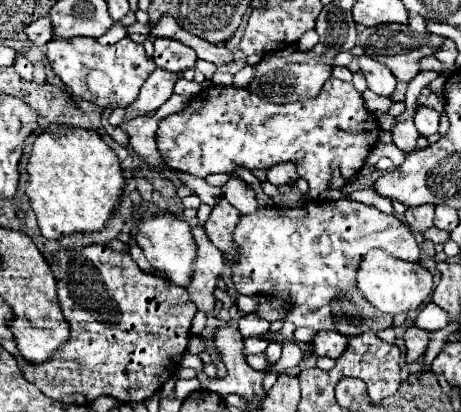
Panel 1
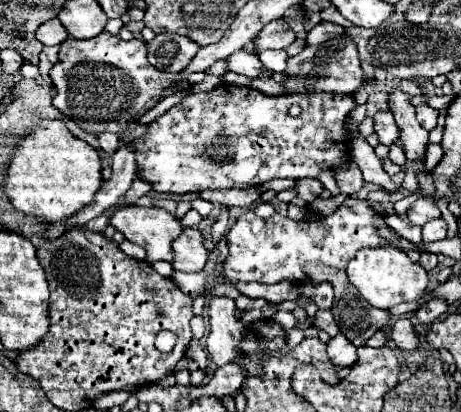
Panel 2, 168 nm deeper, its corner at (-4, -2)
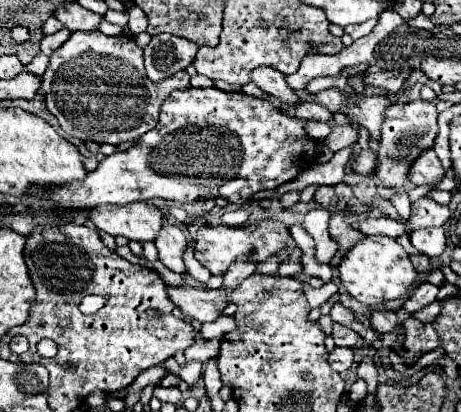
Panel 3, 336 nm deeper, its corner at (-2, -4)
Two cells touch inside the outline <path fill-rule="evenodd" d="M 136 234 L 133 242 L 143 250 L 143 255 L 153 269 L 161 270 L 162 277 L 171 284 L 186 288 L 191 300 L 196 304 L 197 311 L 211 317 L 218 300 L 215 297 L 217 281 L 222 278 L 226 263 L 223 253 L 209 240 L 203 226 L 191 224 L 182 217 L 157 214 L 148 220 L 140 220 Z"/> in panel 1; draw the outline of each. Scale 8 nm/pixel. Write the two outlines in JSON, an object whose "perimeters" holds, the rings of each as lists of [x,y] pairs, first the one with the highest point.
{"perimeters":[[[[157,214],[148,220],[140,220],[138,232],[133,242],[143,250],[143,255],[153,269],[161,270],[162,277],[179,287],[190,287],[194,275],[194,263],[197,258],[197,244],[191,235],[193,224],[182,217]]],[[[193,224],[191,235],[197,244],[197,258],[190,287],[186,289],[196,304],[197,311],[200,310],[211,317],[218,300],[215,297],[217,281],[222,278],[226,263],[223,253],[209,240],[203,226]]]]}

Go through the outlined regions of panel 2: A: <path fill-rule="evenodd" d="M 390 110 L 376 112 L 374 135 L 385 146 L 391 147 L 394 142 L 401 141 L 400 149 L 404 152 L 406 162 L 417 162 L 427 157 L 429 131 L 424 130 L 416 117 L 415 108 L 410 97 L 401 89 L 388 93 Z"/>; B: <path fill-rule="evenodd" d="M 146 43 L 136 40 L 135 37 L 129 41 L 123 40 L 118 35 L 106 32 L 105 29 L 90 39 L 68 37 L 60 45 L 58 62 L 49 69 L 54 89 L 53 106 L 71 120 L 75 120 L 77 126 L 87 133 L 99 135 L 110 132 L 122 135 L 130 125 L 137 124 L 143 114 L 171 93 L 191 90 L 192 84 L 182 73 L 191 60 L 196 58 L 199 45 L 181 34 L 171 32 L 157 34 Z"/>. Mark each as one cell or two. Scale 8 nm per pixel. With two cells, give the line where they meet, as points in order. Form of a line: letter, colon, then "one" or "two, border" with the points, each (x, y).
A: two, border (390, 110), (398, 129), (399, 140)
B: two, border (146, 44), (147, 60), (154, 67), (163, 71), (181, 73)

